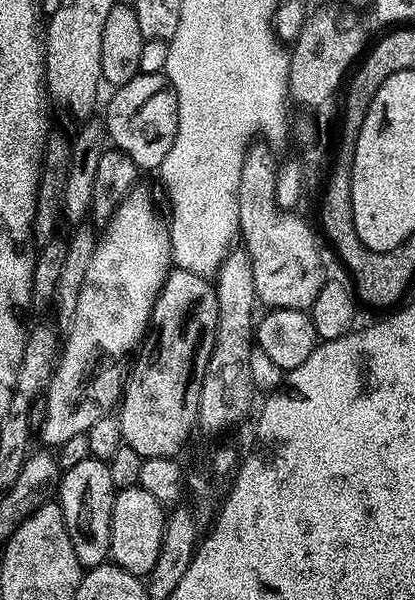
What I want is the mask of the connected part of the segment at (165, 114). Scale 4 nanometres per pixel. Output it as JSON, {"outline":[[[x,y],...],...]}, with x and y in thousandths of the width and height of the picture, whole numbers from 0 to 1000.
{"outline":[[[337,122],[320,128],[320,135],[275,147],[265,155],[270,157],[267,167],[258,172],[258,192],[253,190],[260,233],[284,250],[306,257],[325,270],[328,278],[347,287],[371,287],[398,268],[398,255],[407,255],[407,248],[417,248],[417,235],[427,228],[431,170],[417,142],[405,135],[400,123],[352,125],[352,122]]]}

